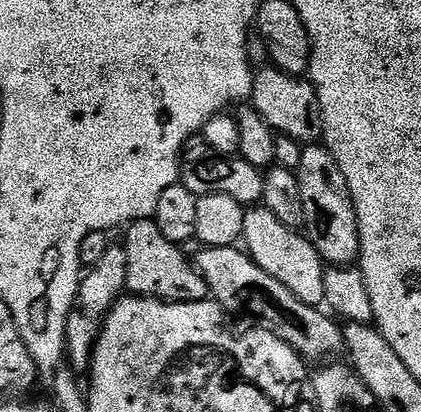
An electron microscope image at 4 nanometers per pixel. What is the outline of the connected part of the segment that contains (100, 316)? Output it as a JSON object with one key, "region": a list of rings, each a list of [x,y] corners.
{"region":[[[110,245],[101,262],[84,272],[73,308],[67,317],[67,329],[65,330],[65,349],[69,366],[74,372],[85,373],[92,367],[93,347],[101,335],[105,319],[109,316],[109,310],[114,307],[118,299],[126,294],[126,281],[127,253],[124,246],[121,245],[117,247]]]}

